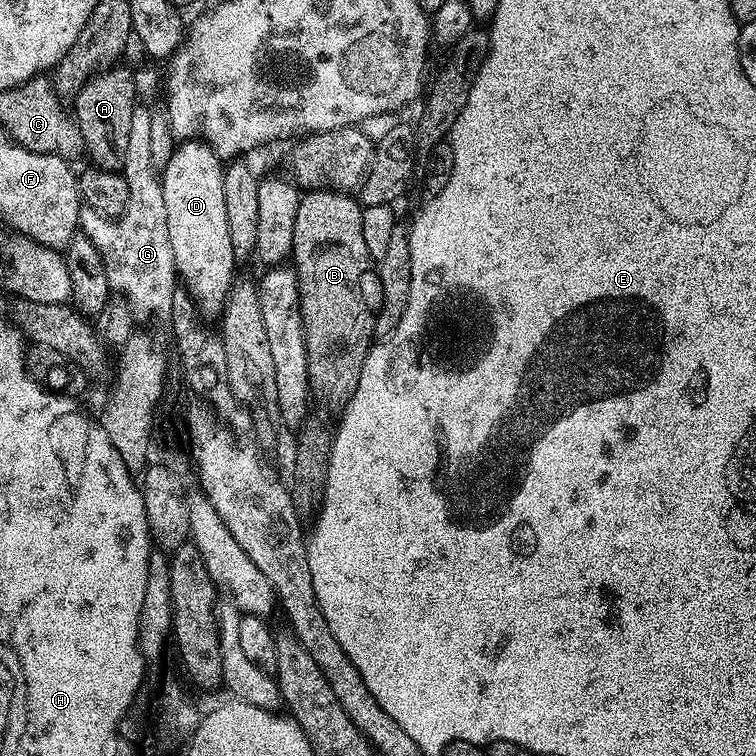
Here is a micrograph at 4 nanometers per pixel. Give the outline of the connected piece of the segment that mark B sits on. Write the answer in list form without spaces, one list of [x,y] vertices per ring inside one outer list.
[[[317,188],[303,193],[298,202],[298,218],[294,218],[294,246],[290,257],[291,267],[296,273],[298,290],[300,291],[300,317],[304,323],[304,337],[306,338],[306,358],[308,359],[308,390],[313,401],[316,400],[328,412],[343,413],[352,401],[354,390],[358,386],[358,378],[362,374],[364,360],[368,356],[368,350],[373,343],[376,312],[380,308],[380,286],[377,276],[377,265],[372,259],[370,250],[366,250],[366,241],[362,239],[362,208],[355,199],[352,200],[347,191],[333,190],[331,188]]]

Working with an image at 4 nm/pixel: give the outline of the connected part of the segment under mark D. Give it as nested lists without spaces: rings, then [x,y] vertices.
[[[193,138],[177,143],[169,164],[163,168],[160,176],[162,199],[166,201],[166,226],[170,229],[170,250],[174,250],[174,266],[179,283],[187,288],[197,311],[205,317],[213,318],[223,313],[224,304],[228,301],[228,292],[238,276],[238,261],[234,254],[234,246],[230,246],[226,201],[222,195],[224,170],[225,165],[216,155],[216,151],[204,143],[203,139]]]

